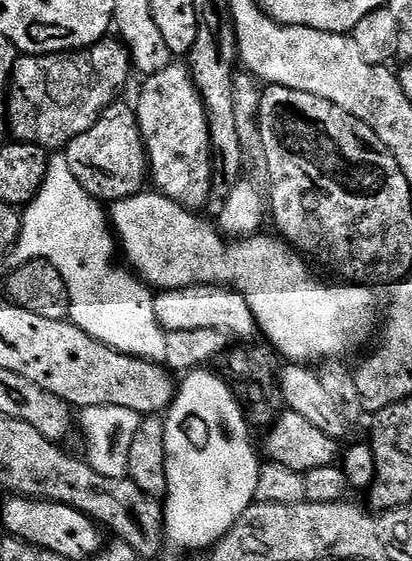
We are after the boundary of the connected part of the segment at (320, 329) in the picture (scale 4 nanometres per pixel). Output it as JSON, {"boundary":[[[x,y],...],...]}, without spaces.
{"boundary":[[[153,189],[116,200],[112,207],[111,227],[116,242],[122,252],[125,250],[130,263],[128,266],[150,288],[174,291],[194,285],[220,285],[239,292],[247,305],[251,305],[257,326],[263,335],[265,333],[268,346],[290,364],[317,365],[327,359],[348,360],[348,355],[355,354],[372,335],[374,338],[378,330],[379,307],[377,311],[377,299],[369,285],[332,287],[329,283],[320,283],[301,252],[276,234],[258,233],[226,241],[221,231],[212,222],[209,224],[201,213],[179,205]]]}

